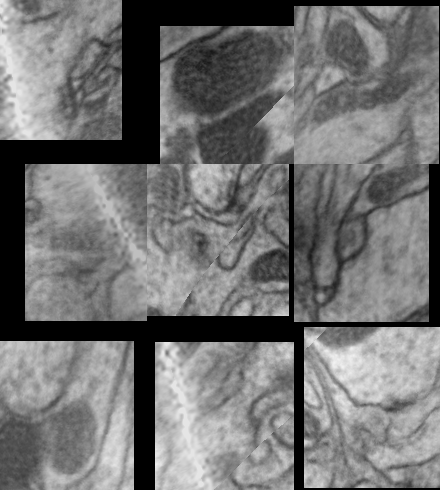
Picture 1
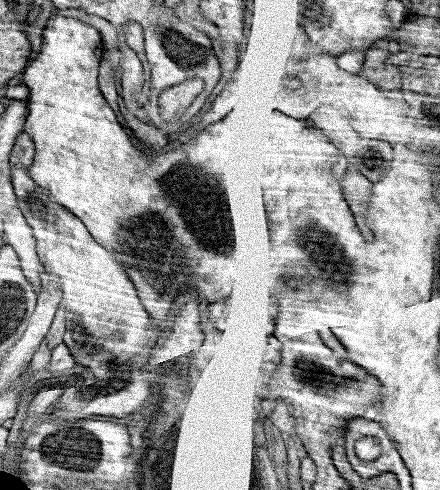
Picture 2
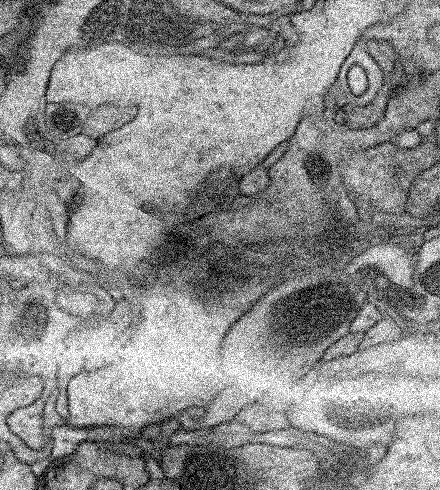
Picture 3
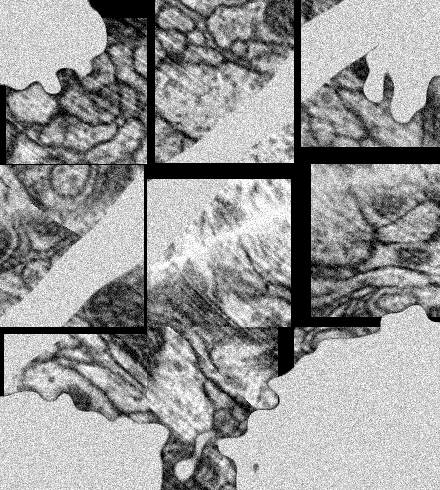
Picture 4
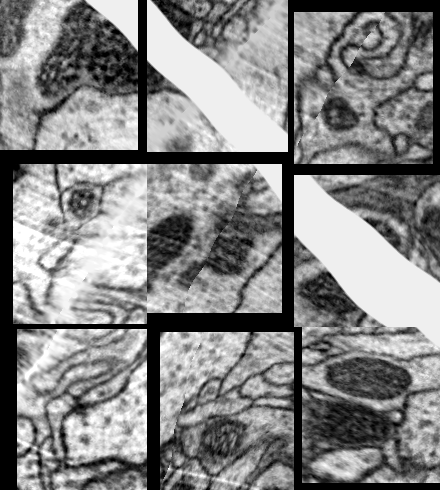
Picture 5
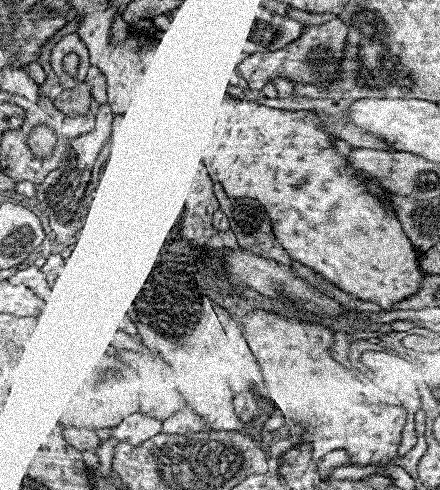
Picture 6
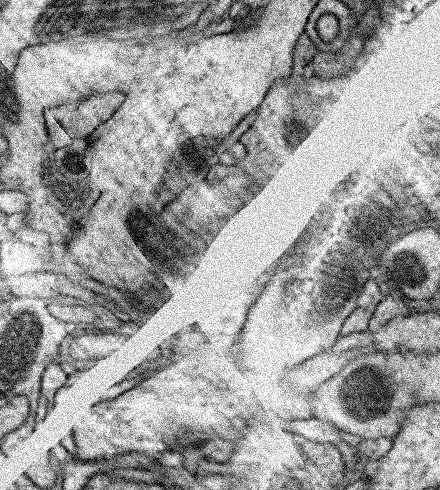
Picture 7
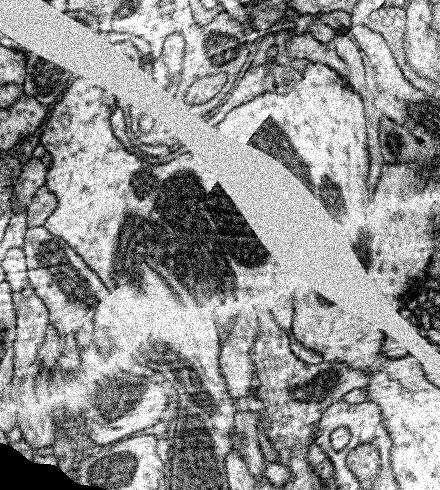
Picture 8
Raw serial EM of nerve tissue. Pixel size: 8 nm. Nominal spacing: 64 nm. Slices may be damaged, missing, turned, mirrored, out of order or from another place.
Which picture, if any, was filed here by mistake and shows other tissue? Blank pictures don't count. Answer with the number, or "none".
none

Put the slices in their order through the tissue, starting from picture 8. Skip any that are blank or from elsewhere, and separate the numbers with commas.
8, 1, 2, 5, 3, 7, 6, 4

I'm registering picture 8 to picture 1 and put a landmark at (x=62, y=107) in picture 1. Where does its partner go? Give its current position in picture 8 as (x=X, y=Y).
(x=414, y=283)

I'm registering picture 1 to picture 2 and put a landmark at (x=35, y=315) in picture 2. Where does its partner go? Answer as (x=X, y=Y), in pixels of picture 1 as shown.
(x=103, y=451)

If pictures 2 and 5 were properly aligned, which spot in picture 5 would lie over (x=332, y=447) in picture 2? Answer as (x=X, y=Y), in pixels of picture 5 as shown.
(x=390, y=69)

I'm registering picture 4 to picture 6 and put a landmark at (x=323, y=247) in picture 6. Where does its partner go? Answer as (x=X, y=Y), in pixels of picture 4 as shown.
(x=285, y=265)

